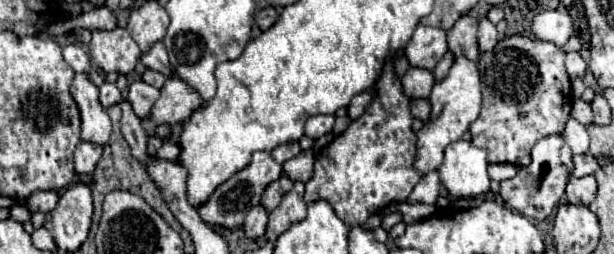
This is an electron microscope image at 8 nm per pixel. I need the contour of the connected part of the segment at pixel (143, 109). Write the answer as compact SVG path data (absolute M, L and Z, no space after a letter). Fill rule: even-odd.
M134 81L128 87L128 101L130 101L134 113L142 121L150 119L152 107L158 101L158 97L160 97L160 91L156 87L152 87L152 85L146 85L144 81Z

